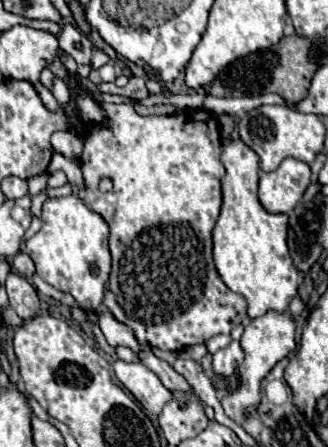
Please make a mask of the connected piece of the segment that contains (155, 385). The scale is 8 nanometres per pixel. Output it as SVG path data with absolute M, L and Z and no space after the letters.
M114 362L116 378L134 394L134 398L152 414L160 414L162 406L170 402L172 394L160 382L160 378L146 366L136 362Z

